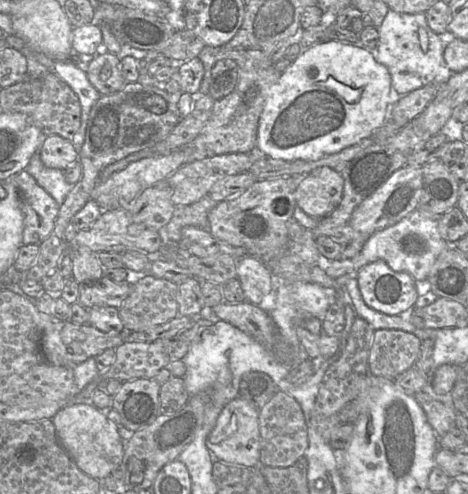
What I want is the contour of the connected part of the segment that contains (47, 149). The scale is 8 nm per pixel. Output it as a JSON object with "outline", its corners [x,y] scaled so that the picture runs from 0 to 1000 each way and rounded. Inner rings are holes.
{"outline":[[[118,271],[92,279],[83,310],[98,338],[132,346],[167,326],[167,308],[154,287]]]}

